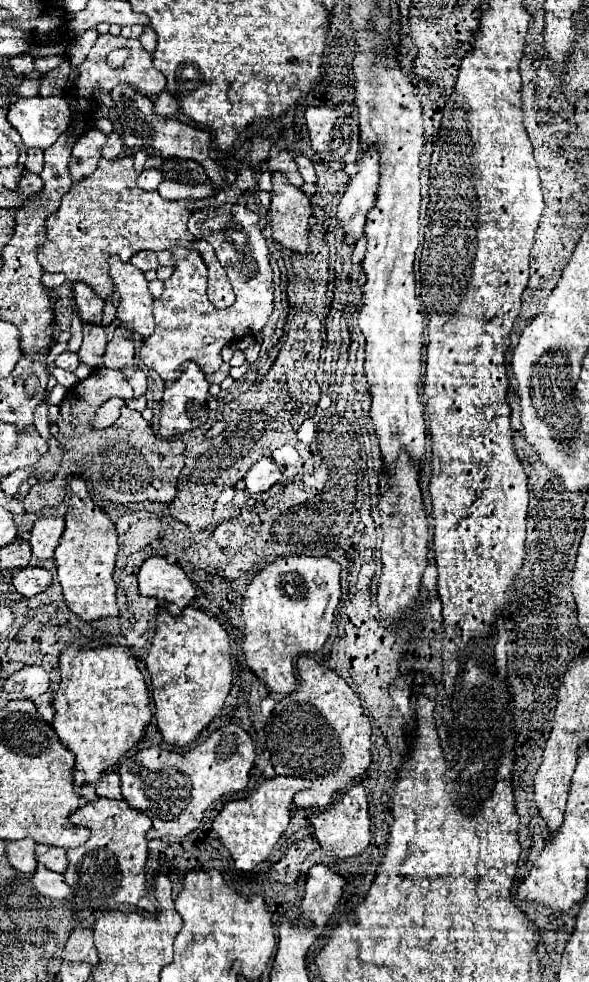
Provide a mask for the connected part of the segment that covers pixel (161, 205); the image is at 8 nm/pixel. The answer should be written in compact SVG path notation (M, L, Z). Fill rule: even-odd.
M130 156L116 158L116 160L100 158L100 164L96 168L96 172L92 176L80 180L78 184L74 184L72 190L62 198L60 210L48 216L48 220L46 220L46 230L48 230L46 232L46 244L38 252L38 262L42 264L42 268L46 272L62 272L70 282L76 282L76 280L86 282L88 286L92 286L92 290L100 298L106 300L114 292L114 282L112 282L112 278L108 274L108 270L110 270L110 266L108 266L110 256L118 254L120 260L126 262L126 260L130 260L132 254L136 254L140 250L162 252L162 250L172 250L174 246L188 246L188 248L194 248L202 256L204 264L208 266L208 272L210 272L210 276L208 276L208 296L210 296L210 302L216 308L228 308L235 301L234 291L228 276L226 276L224 268L220 265L214 248L208 242L204 242L204 240L196 240L188 232L186 222L192 216L192 212L196 212L196 210L218 208L220 204L236 204L238 198L246 190L256 188L258 177L258 172L244 165L238 173L235 184L218 190L214 196L208 196L208 198L202 198L202 200L178 200L178 202L170 202L170 200L164 200L158 192L146 192L146 190L142 190L136 184L138 172L134 170L134 160Z

